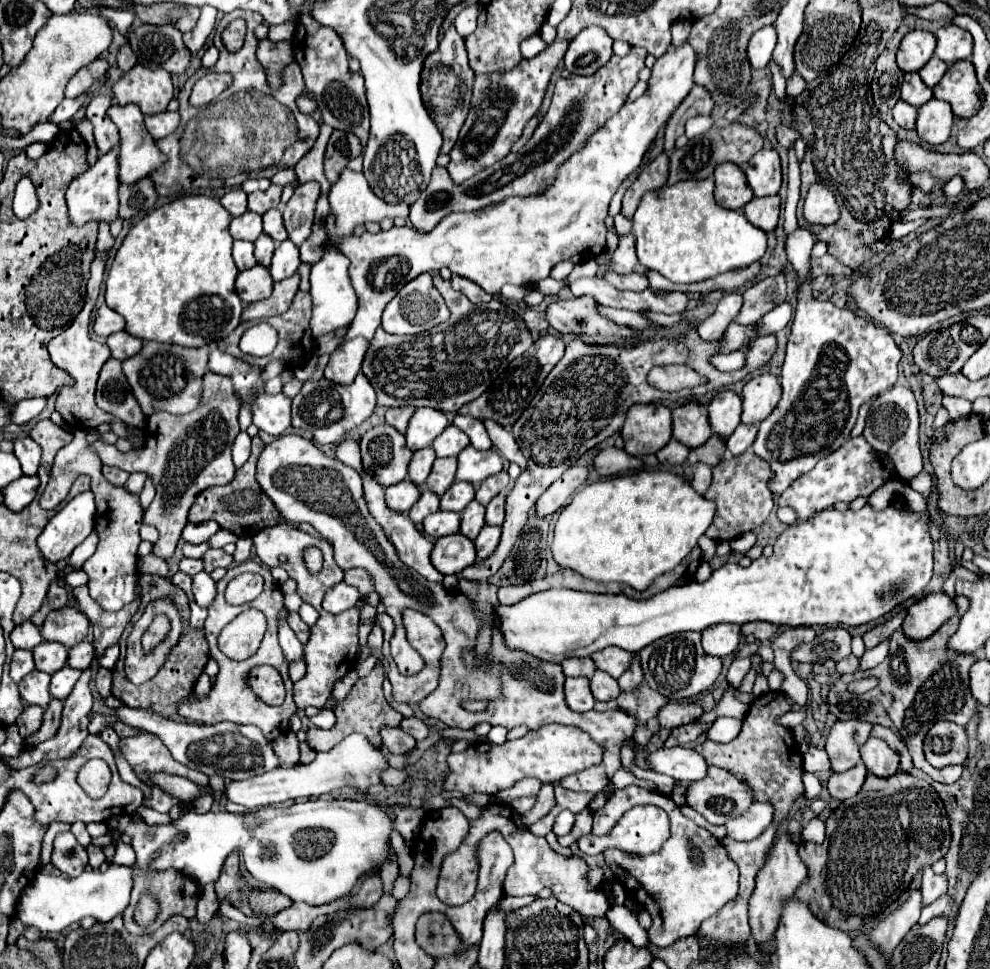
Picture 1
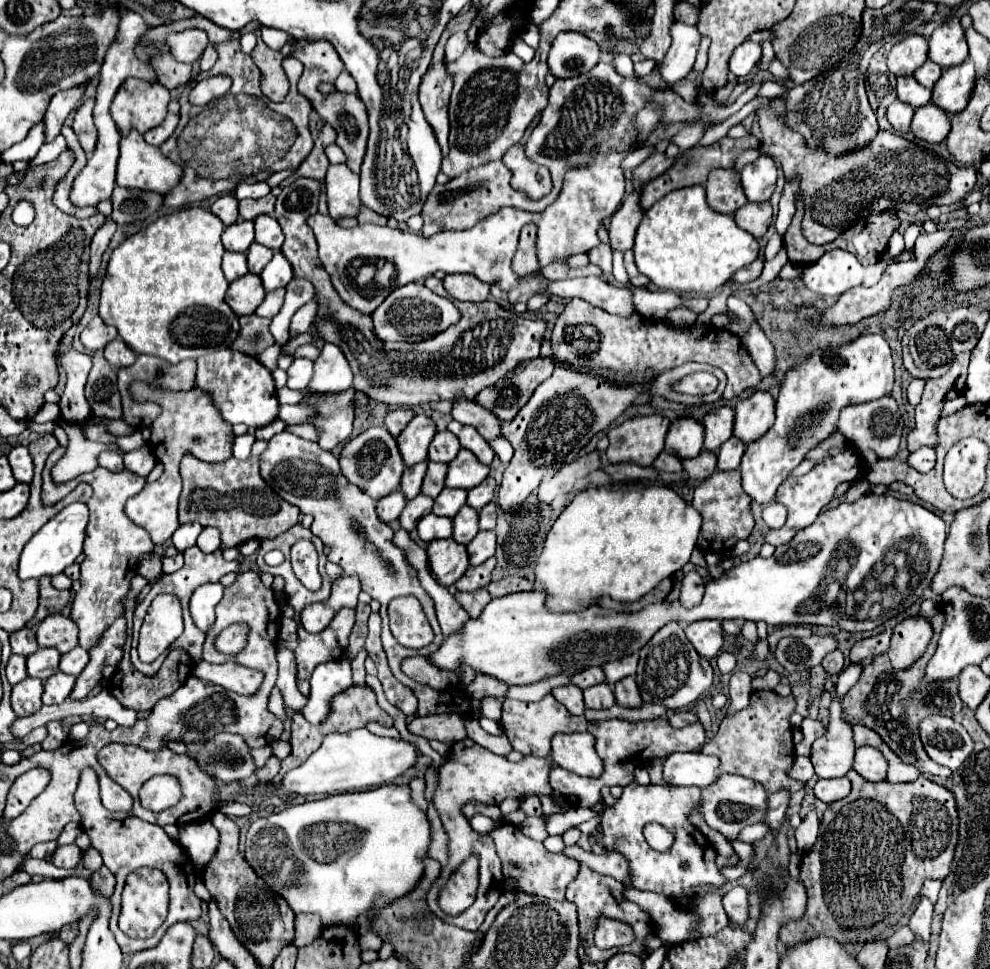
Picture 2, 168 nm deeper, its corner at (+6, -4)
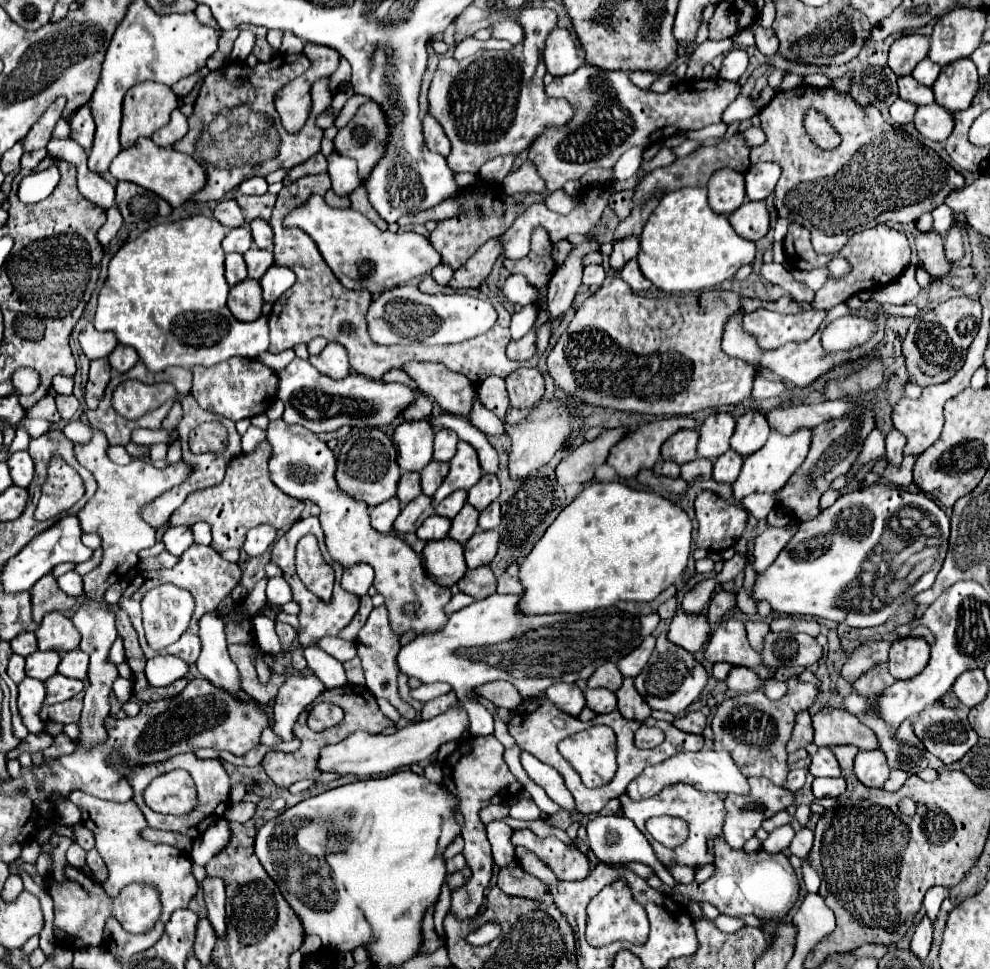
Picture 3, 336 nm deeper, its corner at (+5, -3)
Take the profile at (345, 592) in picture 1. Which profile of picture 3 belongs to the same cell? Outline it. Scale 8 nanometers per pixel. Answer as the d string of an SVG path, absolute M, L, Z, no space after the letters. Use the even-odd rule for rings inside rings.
M366 563L352 565L350 569L344 569L342 589L362 597L362 595L368 593L368 589L372 585L372 579L374 579L374 569L370 565L366 565Z

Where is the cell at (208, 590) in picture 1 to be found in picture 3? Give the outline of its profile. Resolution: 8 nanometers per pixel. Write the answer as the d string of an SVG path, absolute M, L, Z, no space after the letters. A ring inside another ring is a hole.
M208 613L200 619L200 639L202 639L202 653L196 661L198 671L212 685L224 689L232 697L238 697L242 691L240 673L228 655L224 621L218 613Z

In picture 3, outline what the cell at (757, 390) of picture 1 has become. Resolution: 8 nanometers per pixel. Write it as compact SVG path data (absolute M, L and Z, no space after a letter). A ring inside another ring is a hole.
M746 411L736 421L736 431L732 435L732 449L740 457L748 457L750 453L756 453L770 435L770 425L766 421L766 411Z

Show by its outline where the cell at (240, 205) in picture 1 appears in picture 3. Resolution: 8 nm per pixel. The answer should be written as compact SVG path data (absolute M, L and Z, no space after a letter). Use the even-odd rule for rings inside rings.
M224 199L224 201L220 201L218 205L216 205L216 209L214 209L214 217L222 223L222 225L226 225L226 227L230 227L230 229L234 229L234 227L242 227L246 221L244 221L244 213L242 213L242 209L238 207L238 203L234 201L234 199Z

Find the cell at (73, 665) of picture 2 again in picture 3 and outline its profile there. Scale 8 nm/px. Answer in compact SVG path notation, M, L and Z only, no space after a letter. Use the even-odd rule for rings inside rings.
M80 649L68 651L62 655L62 661L58 665L58 673L72 679L86 679L88 671L88 655Z

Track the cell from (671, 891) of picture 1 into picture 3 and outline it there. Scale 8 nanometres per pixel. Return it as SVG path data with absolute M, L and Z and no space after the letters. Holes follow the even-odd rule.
M676 783L676 785L670 785L666 789L662 789L658 795L654 797L648 797L648 799L640 799L640 801L632 801L628 795L622 795L620 797L620 815L622 817L628 817L636 823L636 827L642 831L646 829L644 827L644 821L648 817L654 817L654 815L674 815L674 817L682 817L688 821L690 825L690 835L688 839L684 841L684 845L676 847L676 849L668 849L664 845L660 845L658 841L654 841L654 837L650 833L646 833L646 839L650 841L652 849L656 851L656 857L660 859L662 865L670 867L670 865L690 865L690 867L702 867L706 863L712 863L714 861L714 839L722 833L722 821L724 821L724 815L726 815L726 807L724 807L724 799L716 793L704 793L704 791L698 791L686 783Z

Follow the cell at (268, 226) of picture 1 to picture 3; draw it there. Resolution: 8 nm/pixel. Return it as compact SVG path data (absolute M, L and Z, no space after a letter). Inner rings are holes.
M254 219L250 223L250 233L252 233L254 245L258 249L272 249L272 227L270 227L268 221Z

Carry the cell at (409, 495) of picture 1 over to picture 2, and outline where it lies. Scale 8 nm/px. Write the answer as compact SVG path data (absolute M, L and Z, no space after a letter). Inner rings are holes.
M395 490L393 494L377 500L377 514L379 514L379 518L381 518L383 522L387 522L387 524L389 524L389 522L395 522L395 520L401 516L405 504L407 504L405 496L403 496L399 490Z

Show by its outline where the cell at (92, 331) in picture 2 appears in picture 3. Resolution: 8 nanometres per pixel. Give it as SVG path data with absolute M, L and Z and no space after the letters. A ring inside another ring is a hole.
M88 325L80 337L78 337L82 351L88 359L104 359L108 357L116 347L116 337L112 333L100 333L94 329L94 325Z

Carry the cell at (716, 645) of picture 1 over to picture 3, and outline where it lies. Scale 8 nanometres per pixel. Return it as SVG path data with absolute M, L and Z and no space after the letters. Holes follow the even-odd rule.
M676 613L666 639L670 639L674 645L696 653L704 647L704 643L708 641L710 635L710 627L708 627L708 619L704 615L694 615L694 613Z

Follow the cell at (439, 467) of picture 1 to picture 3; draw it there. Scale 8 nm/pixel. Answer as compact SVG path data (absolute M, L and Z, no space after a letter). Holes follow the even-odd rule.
M430 461L422 471L422 493L424 495L434 495L434 491L440 487L440 483L444 481L444 477L448 475L448 463L438 463L438 461Z

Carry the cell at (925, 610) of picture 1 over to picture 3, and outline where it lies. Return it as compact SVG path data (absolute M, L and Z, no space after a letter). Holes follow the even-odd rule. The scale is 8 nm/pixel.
M898 639L890 647L890 675L894 679L912 679L928 665L930 645L924 639Z

